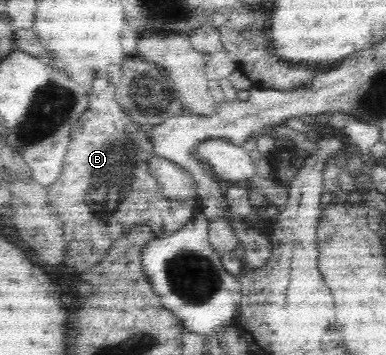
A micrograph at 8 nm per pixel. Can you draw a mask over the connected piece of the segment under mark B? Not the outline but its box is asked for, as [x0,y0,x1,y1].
[47,72,201,272]

